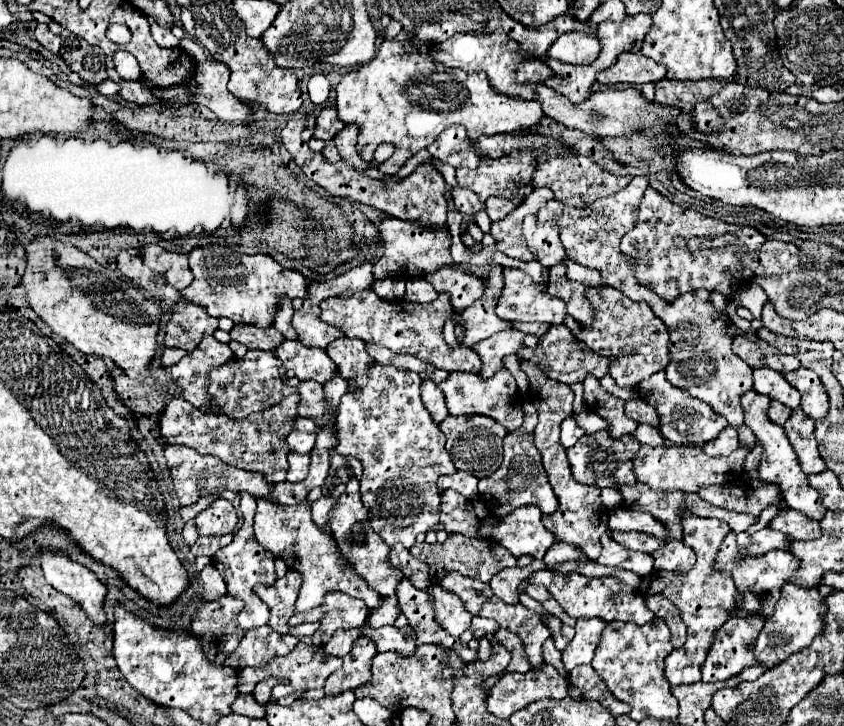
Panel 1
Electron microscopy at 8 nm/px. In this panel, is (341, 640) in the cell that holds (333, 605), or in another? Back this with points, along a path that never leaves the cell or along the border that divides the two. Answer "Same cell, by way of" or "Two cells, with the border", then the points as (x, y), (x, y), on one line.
Two cells, with the border (323, 646), (332, 638), (332, 635), (336, 631), (349, 631), (352, 629), (360, 628)

